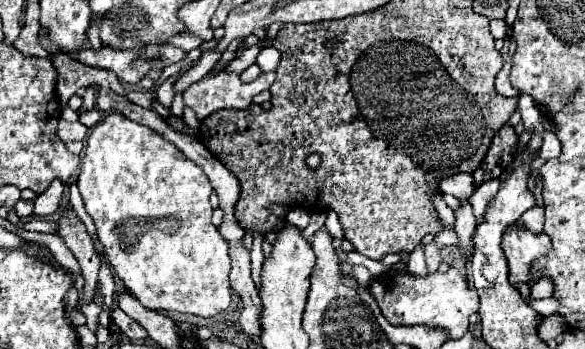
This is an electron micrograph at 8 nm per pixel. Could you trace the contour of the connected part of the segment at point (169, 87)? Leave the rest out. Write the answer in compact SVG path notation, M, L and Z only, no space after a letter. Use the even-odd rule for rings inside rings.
M175 74L175 76L171 76L169 80L165 80L159 88L157 88L157 102L159 104L163 104L163 106L171 106L171 100L173 100L173 82L177 80L177 76L179 74Z

